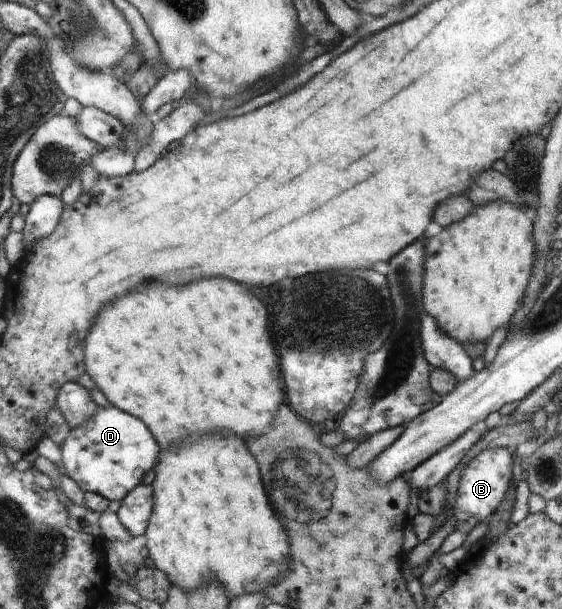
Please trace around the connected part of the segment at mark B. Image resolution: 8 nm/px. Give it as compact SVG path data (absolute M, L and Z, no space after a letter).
M496 447L488 448L480 454L476 454L464 468L462 478L460 478L460 488L458 488L458 498L454 504L455 525L454 531L468 534L474 529L478 522L484 520L494 513L504 498L504 490L508 488L510 482L510 468L512 468L512 458L508 448Z

